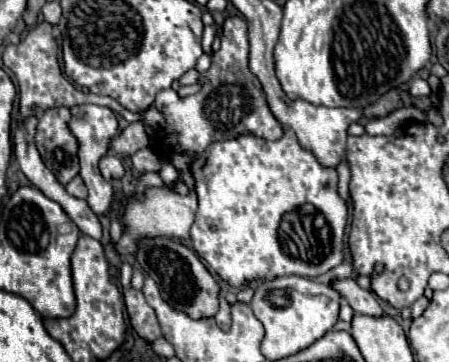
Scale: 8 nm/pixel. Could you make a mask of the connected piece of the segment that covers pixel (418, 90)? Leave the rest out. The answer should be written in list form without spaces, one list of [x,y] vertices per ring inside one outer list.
[[[412,78],[408,92],[412,96],[430,96],[430,86],[428,86],[428,82],[424,78]]]

